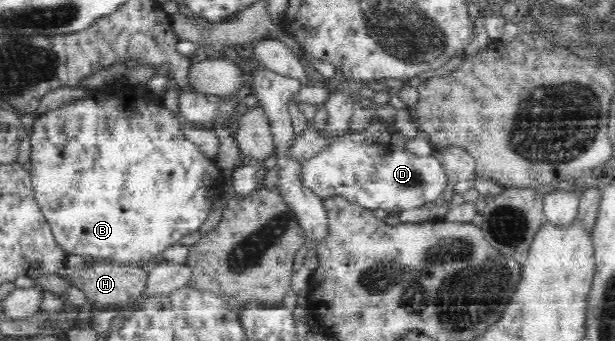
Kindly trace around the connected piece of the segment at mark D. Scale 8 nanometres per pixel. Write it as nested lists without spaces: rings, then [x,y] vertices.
[[[376,115],[364,132],[354,132],[331,140],[316,156],[303,162],[300,177],[304,186],[321,199],[340,196],[349,203],[376,210],[408,210],[433,203],[449,180],[437,154],[420,158],[406,151],[406,136]]]

